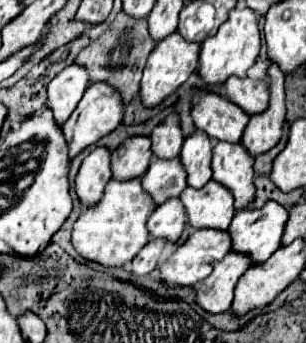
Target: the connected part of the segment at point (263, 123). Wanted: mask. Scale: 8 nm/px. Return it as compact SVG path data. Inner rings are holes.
M270 64L268 68L270 78L270 106L266 112L250 116L248 128L242 136L242 146L250 156L260 156L274 148L282 136L284 126L284 74L276 64Z

